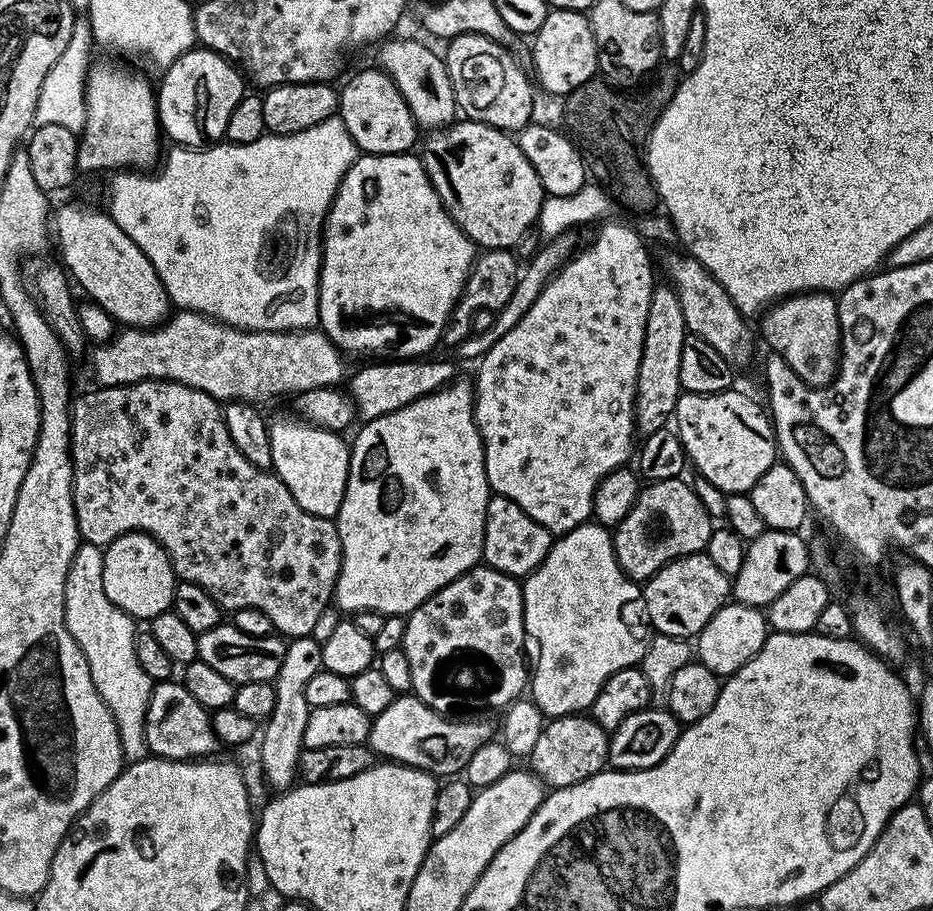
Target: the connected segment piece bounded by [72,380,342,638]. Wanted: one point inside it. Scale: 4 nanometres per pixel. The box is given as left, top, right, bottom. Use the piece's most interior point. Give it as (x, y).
(155, 457)

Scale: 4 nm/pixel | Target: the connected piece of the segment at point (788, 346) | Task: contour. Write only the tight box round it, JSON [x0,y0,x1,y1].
[762,292,840,388]

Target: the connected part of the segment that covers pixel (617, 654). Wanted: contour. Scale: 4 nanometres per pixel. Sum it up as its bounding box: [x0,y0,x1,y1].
[523,520,642,718]

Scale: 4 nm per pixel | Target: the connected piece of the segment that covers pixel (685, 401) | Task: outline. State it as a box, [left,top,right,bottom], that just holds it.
[674,390,778,494]

